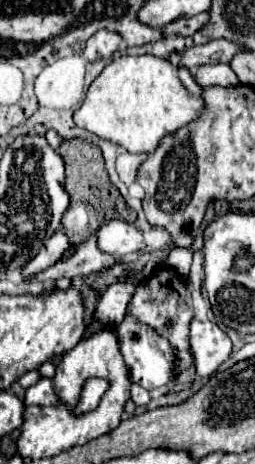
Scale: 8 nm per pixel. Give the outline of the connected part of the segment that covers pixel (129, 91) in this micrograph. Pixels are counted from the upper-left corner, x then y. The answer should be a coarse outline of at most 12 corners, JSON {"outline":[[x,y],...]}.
{"outline":[[154,55],[118,57],[74,123],[130,153],[198,119],[202,87]]}

